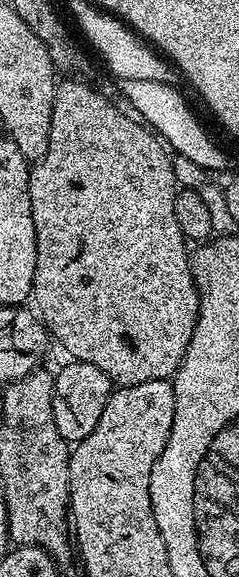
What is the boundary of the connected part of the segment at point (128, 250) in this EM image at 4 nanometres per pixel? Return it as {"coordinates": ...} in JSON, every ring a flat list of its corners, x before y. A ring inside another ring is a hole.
{"coordinates":[[85,80,58,81,51,112,51,132,47,152,38,162,32,163,29,171,31,216,35,224,37,241,32,305,50,335,56,341,57,338,61,341,61,346,69,353,70,359,95,364,95,368,99,368,99,372,106,374,118,387,134,386,156,378,172,379,187,352,187,344,197,323,197,309,201,299,197,295,197,285,191,276,189,267,191,254,188,249,185,251,187,239,181,234,179,224,176,223,175,202,179,184,177,184,177,174,173,171,173,162,161,151,162,139,136,117,130,117,128,118,115,103,108,102,95,87,88,86]]}

